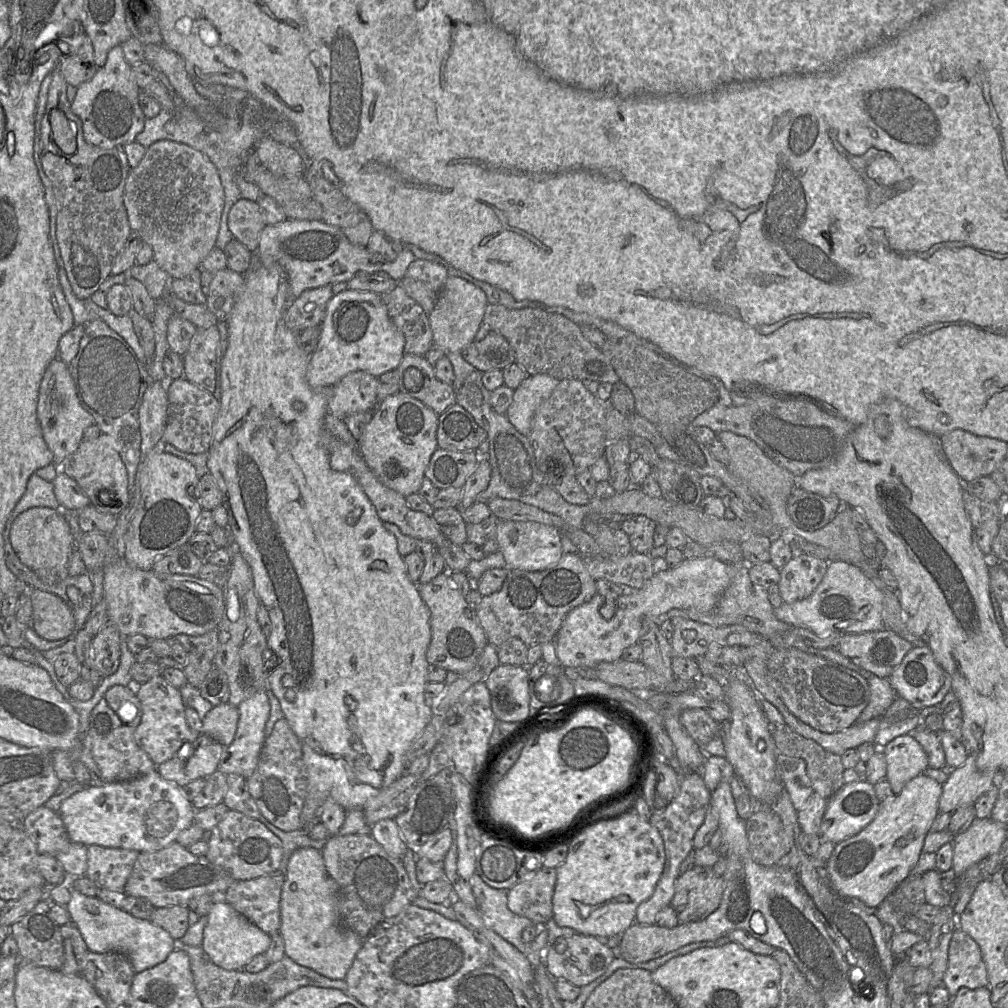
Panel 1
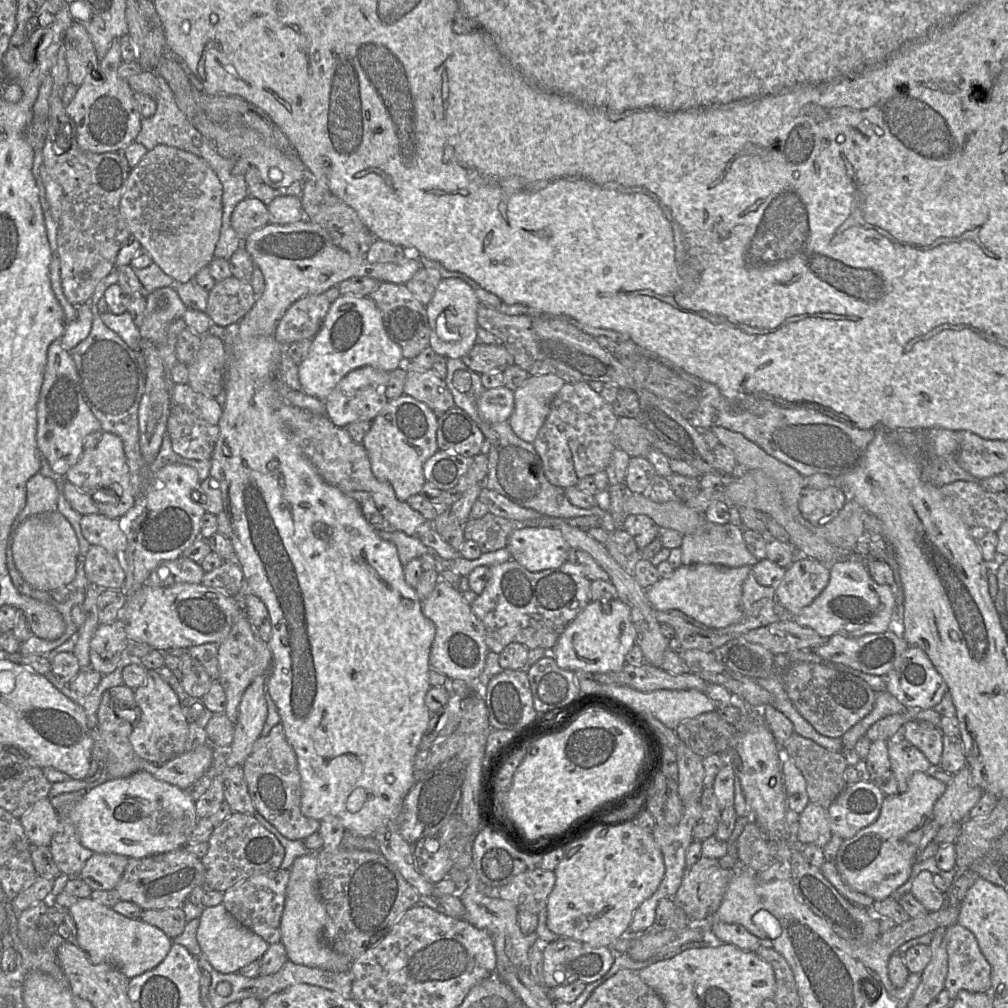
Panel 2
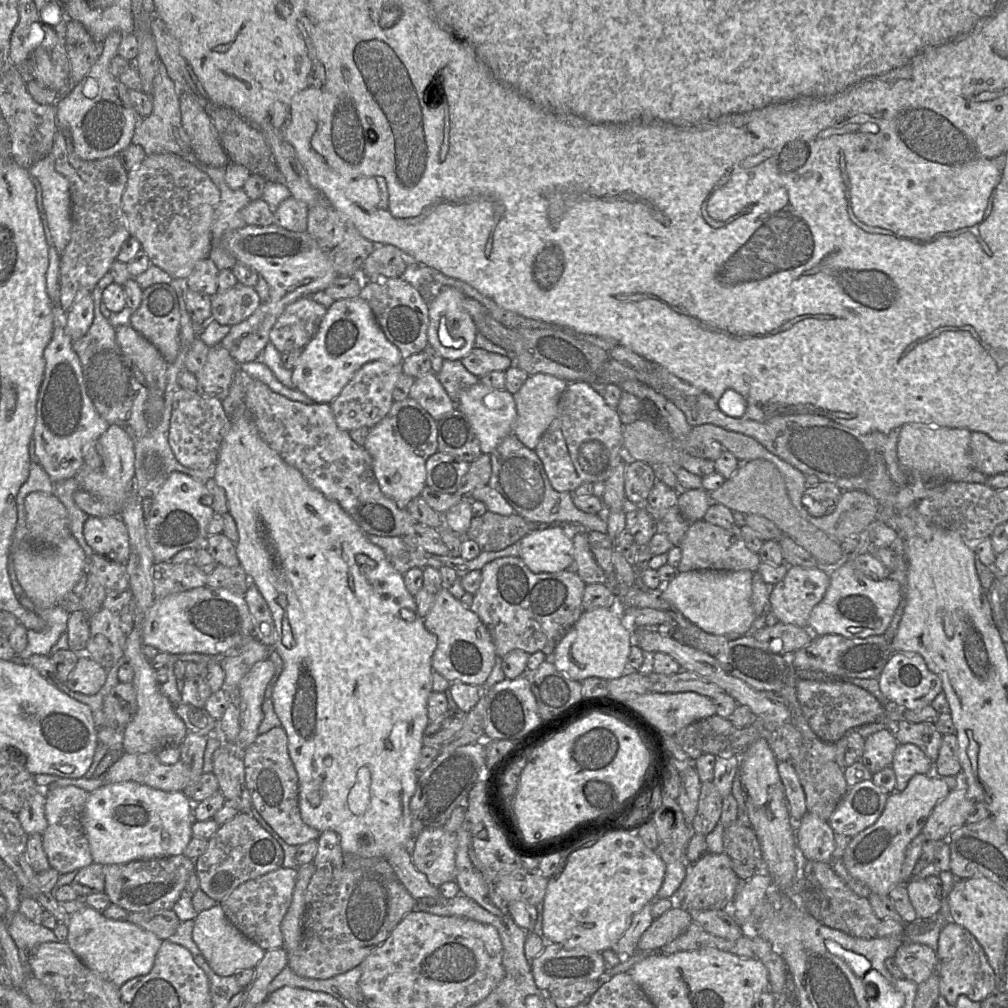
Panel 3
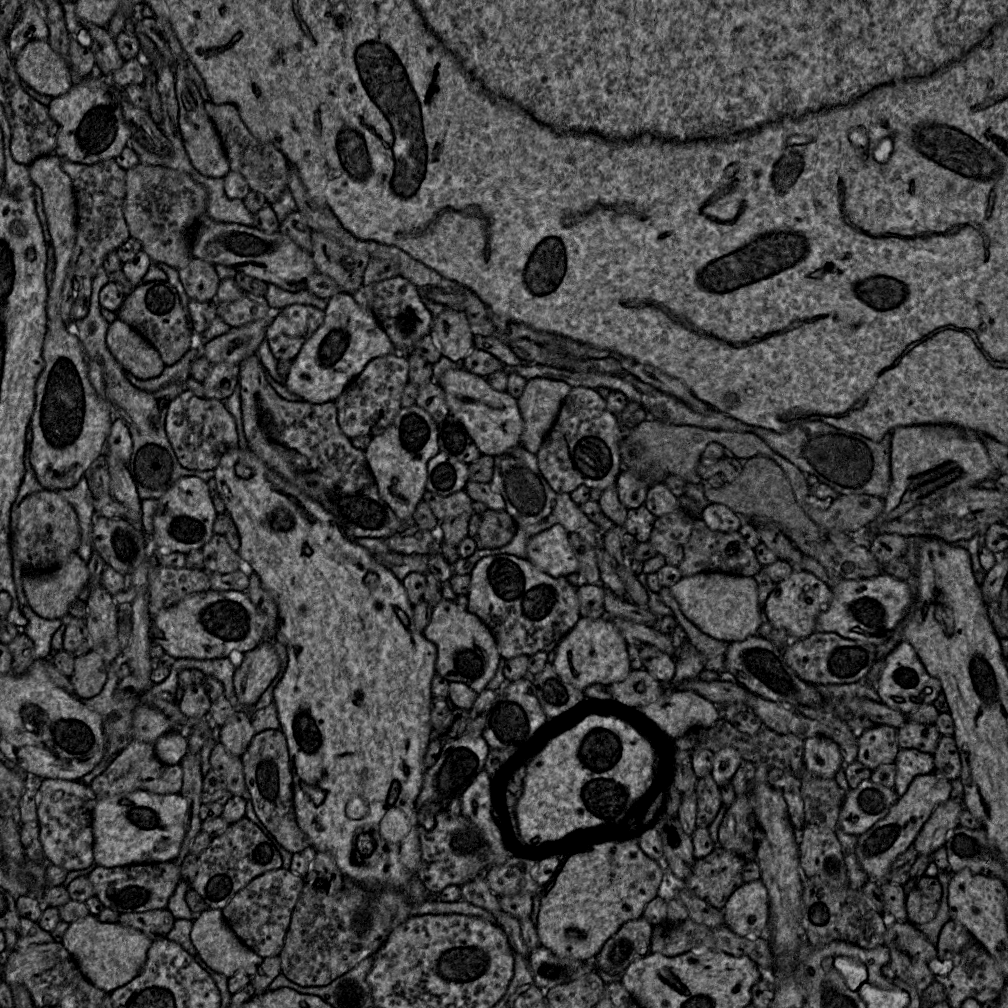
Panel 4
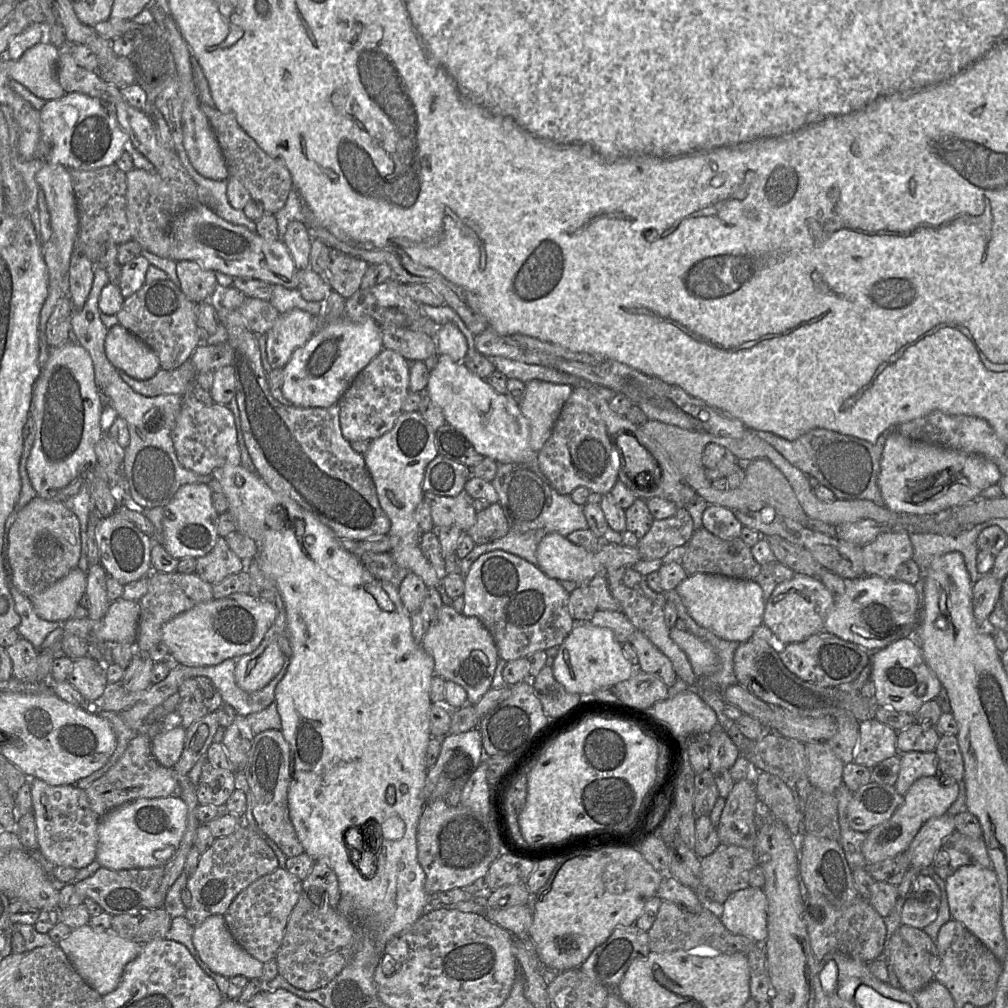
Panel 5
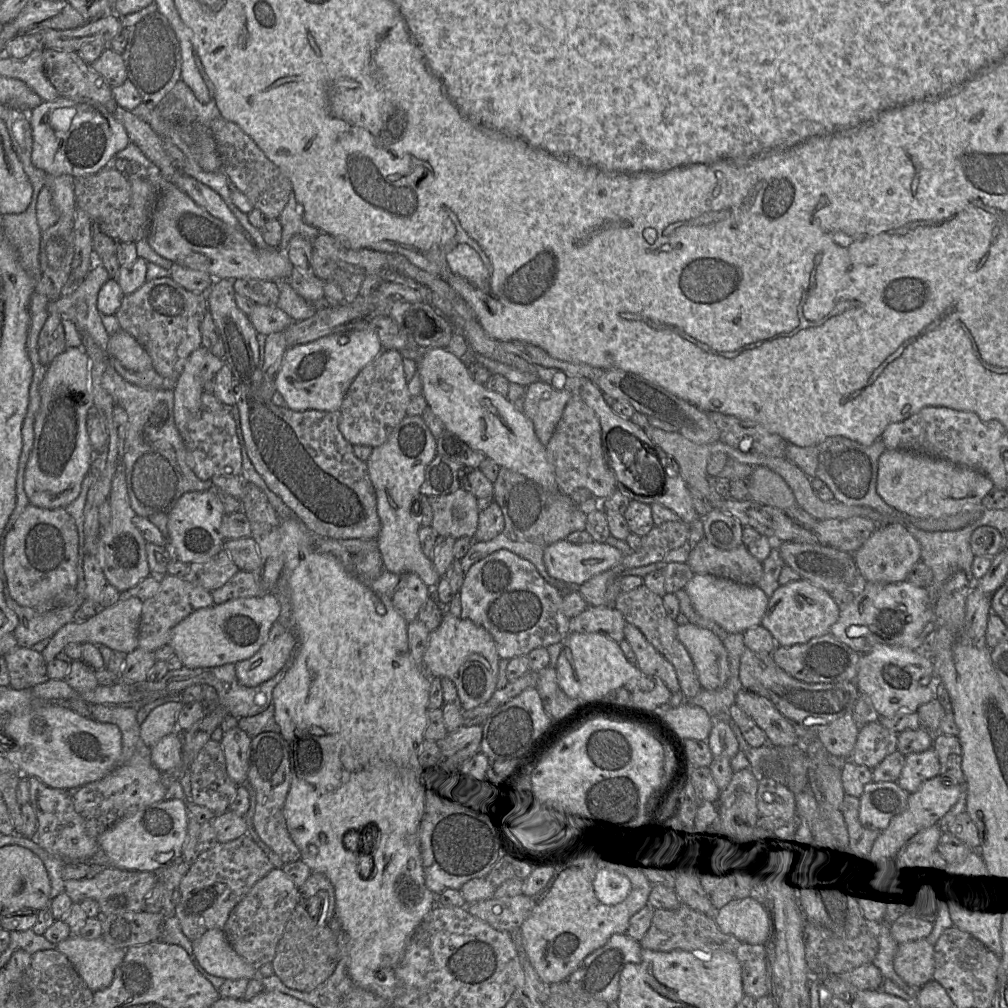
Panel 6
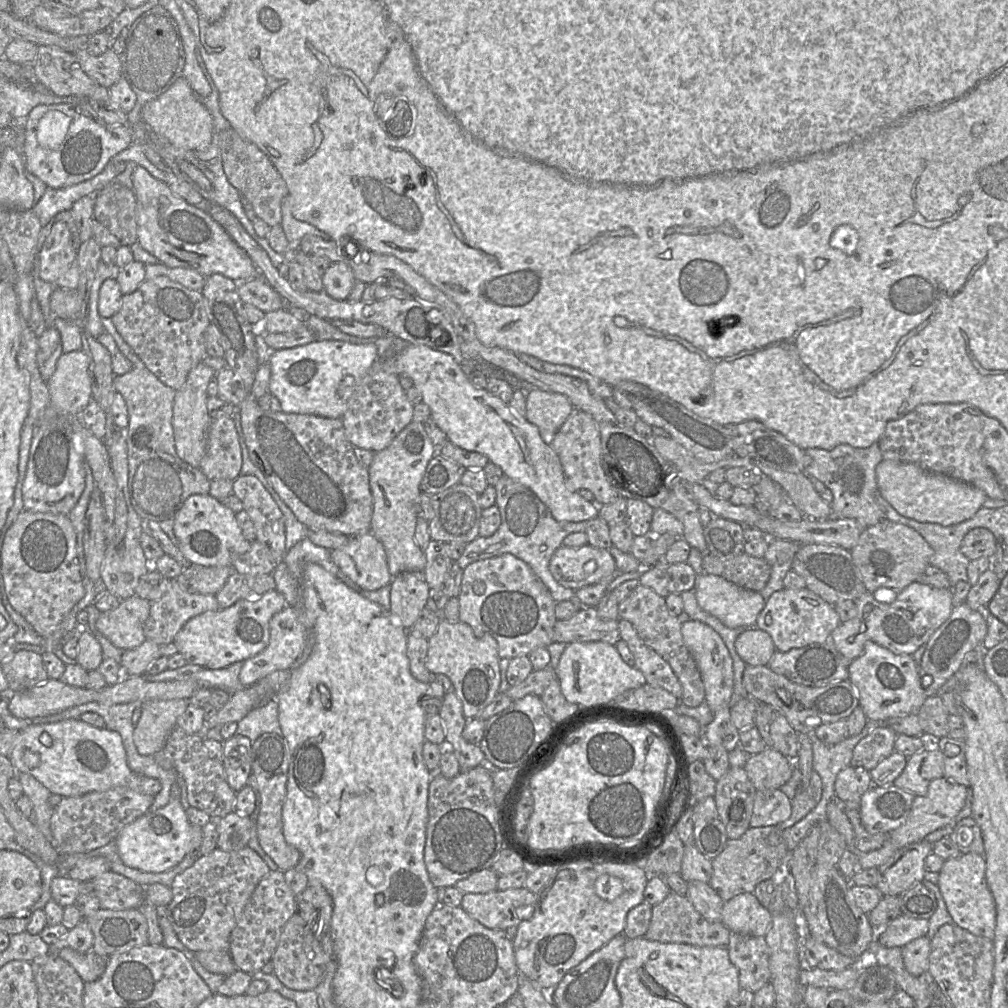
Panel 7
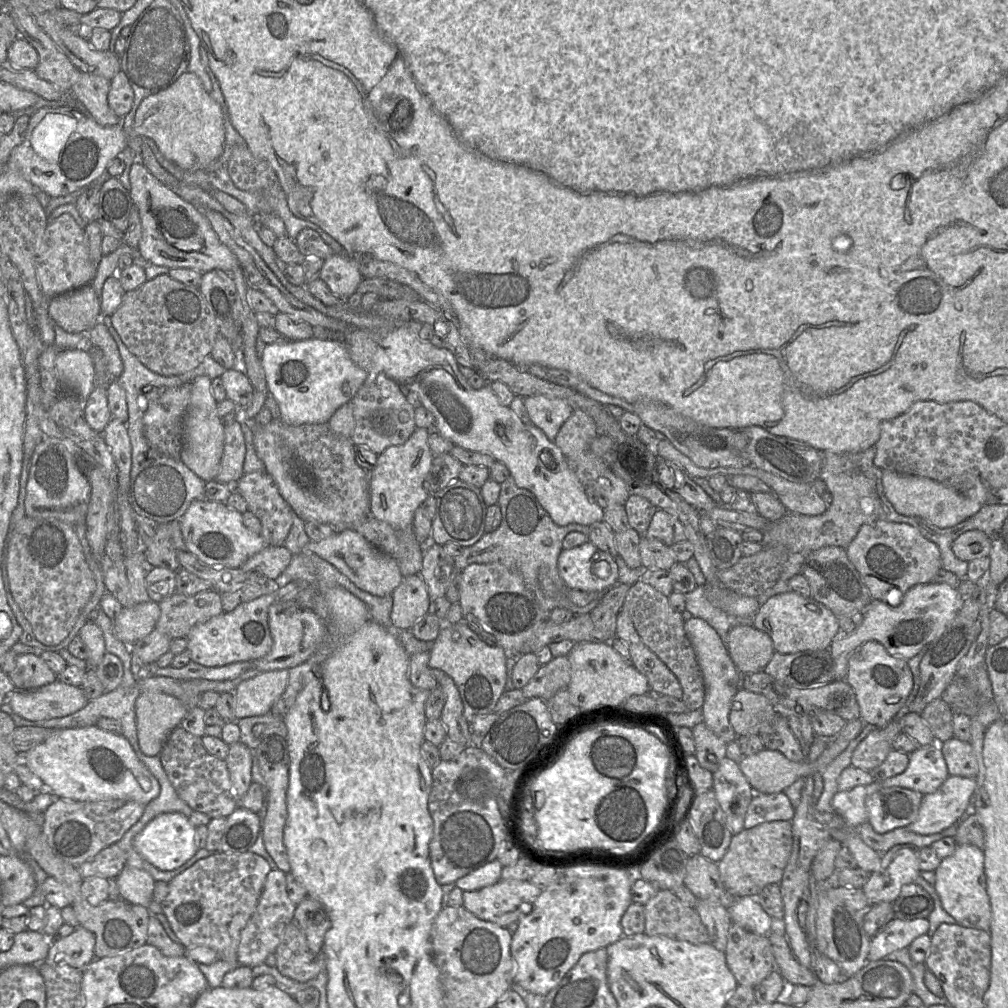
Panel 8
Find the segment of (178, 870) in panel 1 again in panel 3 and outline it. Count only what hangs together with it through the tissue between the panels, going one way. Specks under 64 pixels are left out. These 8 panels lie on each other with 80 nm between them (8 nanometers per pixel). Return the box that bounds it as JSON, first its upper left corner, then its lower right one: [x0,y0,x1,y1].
[103,854,195,913]

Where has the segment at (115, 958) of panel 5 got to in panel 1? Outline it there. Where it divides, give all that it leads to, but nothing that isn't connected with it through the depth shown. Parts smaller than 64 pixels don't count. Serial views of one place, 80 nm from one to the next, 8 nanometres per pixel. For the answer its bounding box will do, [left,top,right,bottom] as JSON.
[66,889,175,974]

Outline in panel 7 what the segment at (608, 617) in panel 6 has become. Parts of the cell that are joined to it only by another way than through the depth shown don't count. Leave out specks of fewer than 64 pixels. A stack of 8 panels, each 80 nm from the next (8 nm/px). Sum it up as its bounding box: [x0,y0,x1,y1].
[553,607,620,645]

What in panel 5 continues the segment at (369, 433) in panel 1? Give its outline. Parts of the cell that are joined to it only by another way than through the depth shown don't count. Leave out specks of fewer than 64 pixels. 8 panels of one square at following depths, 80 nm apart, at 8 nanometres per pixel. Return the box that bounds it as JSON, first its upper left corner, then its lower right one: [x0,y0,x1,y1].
[364,411,443,589]

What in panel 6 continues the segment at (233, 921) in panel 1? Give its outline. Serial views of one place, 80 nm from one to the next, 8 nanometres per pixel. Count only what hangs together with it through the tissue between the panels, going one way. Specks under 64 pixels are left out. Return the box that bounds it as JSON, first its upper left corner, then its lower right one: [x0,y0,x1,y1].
[192,929,258,980]

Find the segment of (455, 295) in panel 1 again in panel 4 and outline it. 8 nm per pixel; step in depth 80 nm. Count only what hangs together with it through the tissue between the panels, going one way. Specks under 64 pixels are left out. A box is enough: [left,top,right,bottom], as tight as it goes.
[431,308,474,363]

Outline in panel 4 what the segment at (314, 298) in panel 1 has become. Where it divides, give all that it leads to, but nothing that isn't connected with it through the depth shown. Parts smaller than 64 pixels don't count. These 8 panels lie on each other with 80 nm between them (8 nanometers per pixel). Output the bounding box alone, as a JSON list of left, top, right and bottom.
[266,305,325,360]

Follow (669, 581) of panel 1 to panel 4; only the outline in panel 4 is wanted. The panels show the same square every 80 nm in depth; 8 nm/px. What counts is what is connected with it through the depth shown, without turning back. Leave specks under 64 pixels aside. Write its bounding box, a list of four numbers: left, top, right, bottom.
[553,572,763,690]

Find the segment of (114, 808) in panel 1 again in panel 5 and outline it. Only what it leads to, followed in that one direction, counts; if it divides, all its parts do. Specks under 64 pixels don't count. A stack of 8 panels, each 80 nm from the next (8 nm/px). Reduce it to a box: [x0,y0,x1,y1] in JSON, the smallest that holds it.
[96,796,187,870]

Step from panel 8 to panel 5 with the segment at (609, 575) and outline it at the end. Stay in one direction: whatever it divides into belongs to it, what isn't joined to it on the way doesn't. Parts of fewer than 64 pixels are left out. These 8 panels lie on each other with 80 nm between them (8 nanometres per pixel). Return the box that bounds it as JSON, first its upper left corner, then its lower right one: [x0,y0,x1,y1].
[537,533,641,585]

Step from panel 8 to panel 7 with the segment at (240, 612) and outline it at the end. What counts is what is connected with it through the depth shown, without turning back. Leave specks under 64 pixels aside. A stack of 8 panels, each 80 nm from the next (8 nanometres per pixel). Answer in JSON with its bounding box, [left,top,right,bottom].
[174,589,286,669]

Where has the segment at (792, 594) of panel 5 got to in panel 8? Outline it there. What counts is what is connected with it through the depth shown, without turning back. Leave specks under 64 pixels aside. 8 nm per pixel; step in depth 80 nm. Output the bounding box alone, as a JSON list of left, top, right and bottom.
[753,591,839,654]

